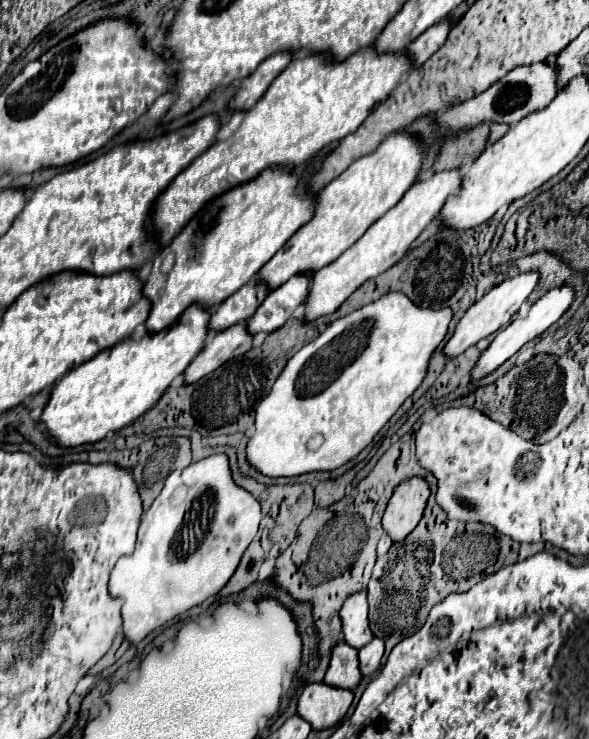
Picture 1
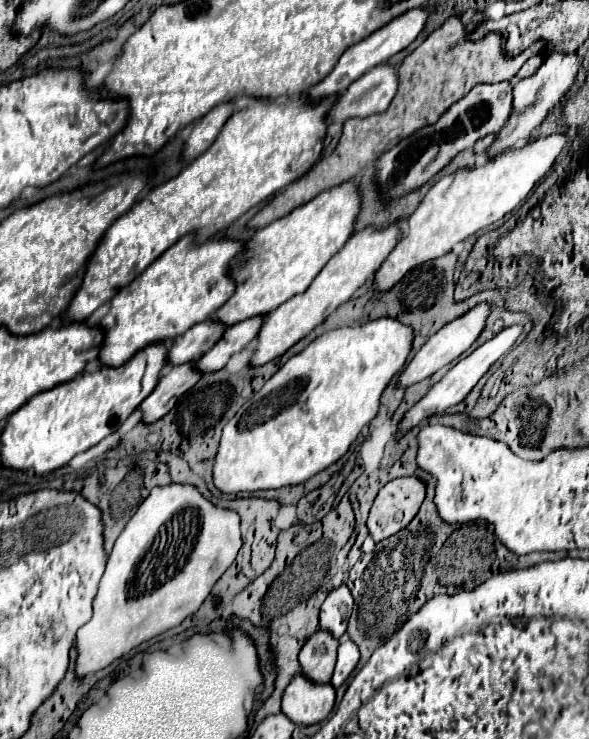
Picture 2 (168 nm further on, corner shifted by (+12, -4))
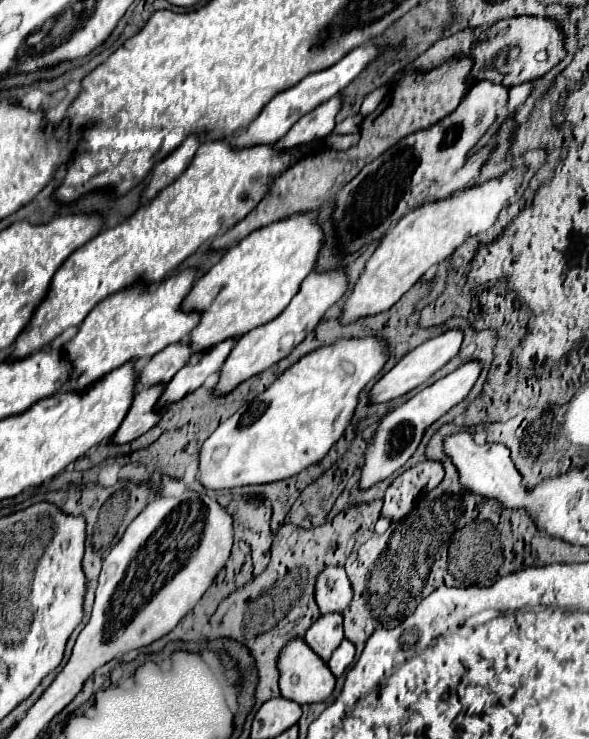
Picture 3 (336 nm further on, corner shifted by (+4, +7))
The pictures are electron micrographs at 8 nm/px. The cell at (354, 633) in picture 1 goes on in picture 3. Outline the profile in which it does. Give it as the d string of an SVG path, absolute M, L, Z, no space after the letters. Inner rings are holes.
M326 567L316 579L316 603L322 613L342 613L352 601L352 585L344 567Z

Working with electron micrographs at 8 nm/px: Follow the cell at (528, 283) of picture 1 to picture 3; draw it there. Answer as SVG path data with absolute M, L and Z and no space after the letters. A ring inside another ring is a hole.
M454 327L454 329L450 329L450 331L442 333L442 335L436 335L434 339L424 341L422 345L418 345L416 349L412 349L392 371L388 371L384 377L380 377L380 379L376 381L376 385L374 385L372 391L370 391L370 401L374 401L374 403L384 403L384 401L390 401L390 399L394 399L394 397L398 397L398 395L404 395L404 393L412 391L412 389L418 387L418 385L422 385L422 383L424 383L430 375L434 375L442 365L446 365L452 357L458 355L462 341L464 341L464 333L462 333L458 327Z

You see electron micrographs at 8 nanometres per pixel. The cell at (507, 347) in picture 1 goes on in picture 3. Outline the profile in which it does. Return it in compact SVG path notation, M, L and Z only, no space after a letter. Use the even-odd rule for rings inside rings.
M470 359L464 365L460 365L458 369L454 369L452 373L448 373L446 377L442 377L436 383L418 391L412 399L408 399L404 405L396 407L392 413L388 413L382 419L382 423L378 425L376 435L372 439L372 445L368 445L368 449L366 449L360 487L366 489L366 487L386 479L388 475L392 475L396 469L400 469L412 457L412 453L416 451L426 427L432 425L436 419L440 419L450 407L458 405L470 393L470 389L476 383L480 371L482 371L482 361Z

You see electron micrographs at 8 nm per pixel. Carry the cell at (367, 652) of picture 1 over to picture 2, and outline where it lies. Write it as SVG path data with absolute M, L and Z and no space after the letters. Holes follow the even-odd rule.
M348 638L340 640L340 646L338 646L338 662L336 662L336 668L334 668L334 674L332 674L332 680L330 684L334 688L338 688L350 674L352 670L356 668L360 660L360 650L356 648L356 644Z

